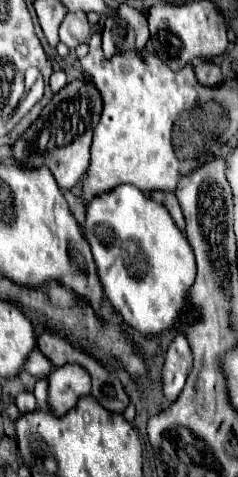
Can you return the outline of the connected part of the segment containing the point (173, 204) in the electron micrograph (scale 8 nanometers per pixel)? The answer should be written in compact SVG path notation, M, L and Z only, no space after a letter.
M154 190L154 192L152 192L152 198L160 200L160 202L162 202L162 204L168 208L168 212L172 214L172 218L176 220L178 228L180 228L180 230L184 230L182 212L180 212L180 206L178 206L178 200L176 200L176 196L174 196L172 192L160 192L160 190Z

